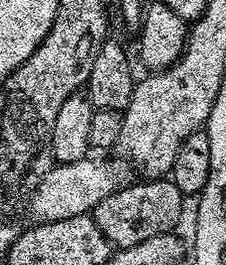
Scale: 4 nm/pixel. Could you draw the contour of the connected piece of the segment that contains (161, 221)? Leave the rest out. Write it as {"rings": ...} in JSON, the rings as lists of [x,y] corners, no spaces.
{"rings":[[[145,178],[140,182],[142,184],[126,183],[117,192],[103,198],[91,211],[94,222],[114,249],[139,246],[139,242],[147,242],[147,238],[168,232],[181,216],[183,194],[179,186],[173,184],[172,179]]]}

